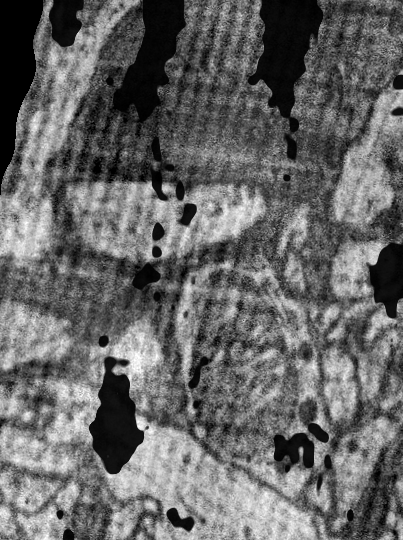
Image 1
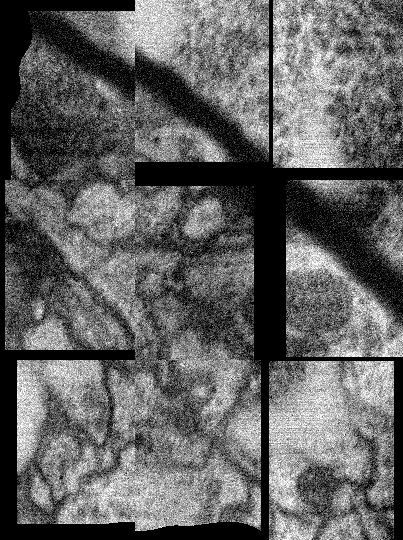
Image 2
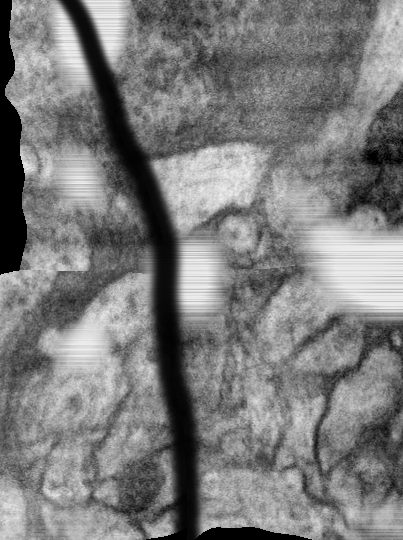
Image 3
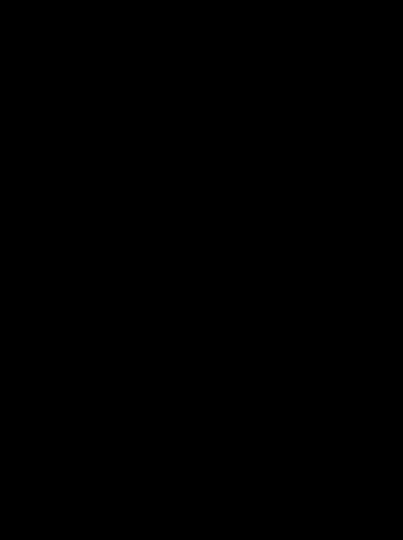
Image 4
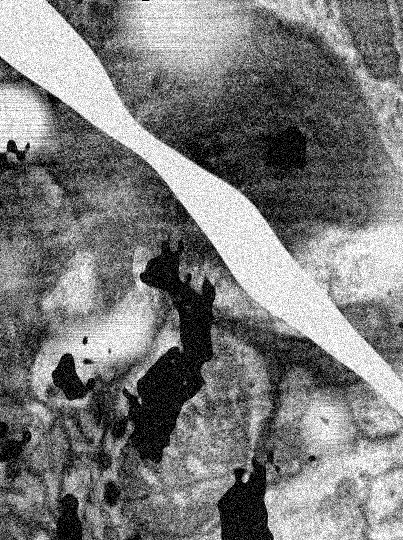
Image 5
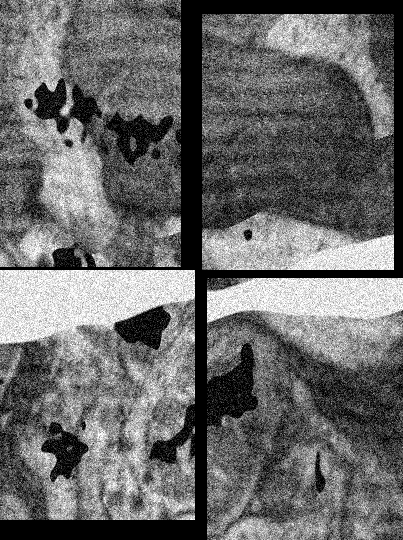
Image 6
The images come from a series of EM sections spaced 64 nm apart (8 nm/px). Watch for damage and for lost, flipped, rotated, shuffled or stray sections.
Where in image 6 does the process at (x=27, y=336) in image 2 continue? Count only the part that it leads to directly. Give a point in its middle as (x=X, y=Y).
(x=48, y=461)

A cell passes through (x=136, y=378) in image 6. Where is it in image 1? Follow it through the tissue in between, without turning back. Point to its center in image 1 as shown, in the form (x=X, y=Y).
(x=329, y=317)

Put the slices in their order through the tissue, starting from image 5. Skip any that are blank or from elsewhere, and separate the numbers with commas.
5, 1, 6, 3, 2

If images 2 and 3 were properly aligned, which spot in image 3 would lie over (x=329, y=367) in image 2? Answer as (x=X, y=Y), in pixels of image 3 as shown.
(x=146, y=374)

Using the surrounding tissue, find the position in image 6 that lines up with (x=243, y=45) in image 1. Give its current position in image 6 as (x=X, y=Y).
(x=237, y=101)

